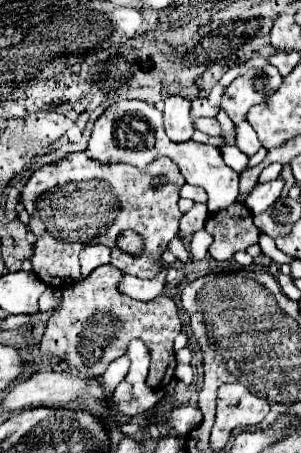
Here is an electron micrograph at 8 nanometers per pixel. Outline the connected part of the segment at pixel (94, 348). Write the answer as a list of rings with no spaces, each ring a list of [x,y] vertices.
[[[101,265],[89,277],[67,287],[61,303],[49,317],[45,335],[39,343],[39,353],[55,357],[59,363],[63,363],[67,369],[75,369],[79,375],[99,377],[105,373],[111,361],[125,353],[131,339],[141,339],[151,353],[147,387],[157,389],[175,377],[173,339],[181,331],[177,305],[167,295],[159,295],[153,301],[135,301],[117,289],[121,279],[123,273],[119,273],[117,267]]]

